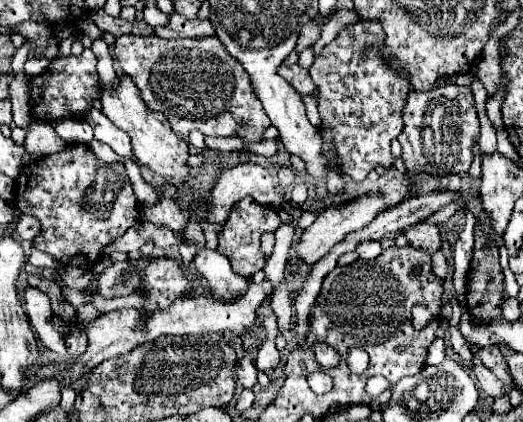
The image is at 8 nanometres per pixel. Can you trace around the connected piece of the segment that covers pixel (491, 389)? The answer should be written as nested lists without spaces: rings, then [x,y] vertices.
[[[475,361],[473,375],[477,377],[479,387],[481,387],[487,395],[491,395],[491,397],[503,397],[503,395],[505,395],[505,387],[503,387],[503,383],[501,383],[489,369],[485,369],[479,361]]]

